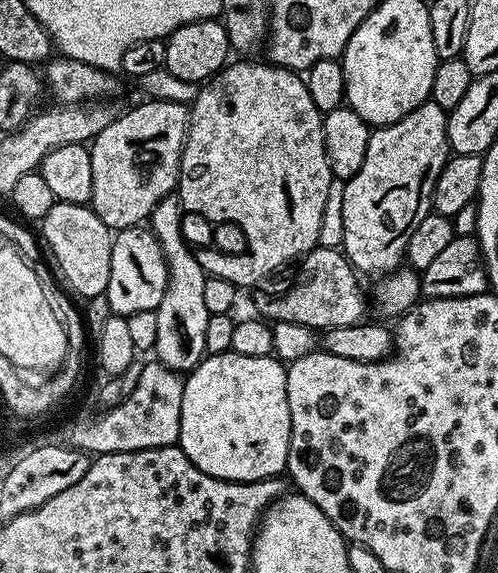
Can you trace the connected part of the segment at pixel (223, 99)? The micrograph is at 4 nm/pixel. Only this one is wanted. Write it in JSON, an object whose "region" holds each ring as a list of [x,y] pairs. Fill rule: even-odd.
{"region":[[[270,61],[228,62],[218,75],[198,88],[199,96],[189,107],[187,139],[183,142],[177,198],[184,212],[200,215],[211,223],[236,223],[243,230],[247,255],[198,252],[201,269],[208,275],[225,277],[236,288],[251,287],[266,275],[282,269],[294,259],[302,260],[320,246],[323,218],[331,199],[333,176],[323,140],[324,112],[313,105],[304,76]]]}

